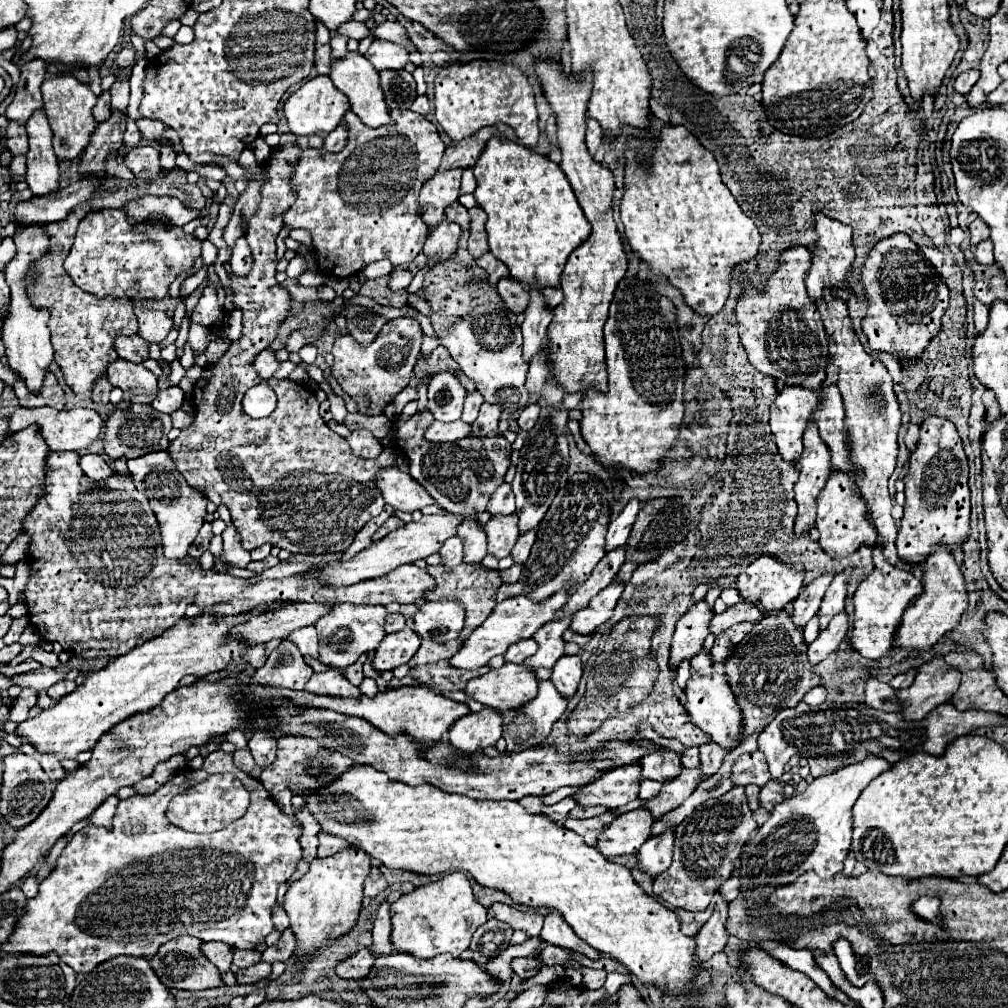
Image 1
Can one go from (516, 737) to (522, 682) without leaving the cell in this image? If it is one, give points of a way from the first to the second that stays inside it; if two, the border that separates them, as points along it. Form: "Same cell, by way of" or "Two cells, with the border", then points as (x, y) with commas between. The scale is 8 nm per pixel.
Two cells, with the border (502, 712), (523, 707), (530, 700), (533, 700), (534, 696), (537, 696), (540, 681)

